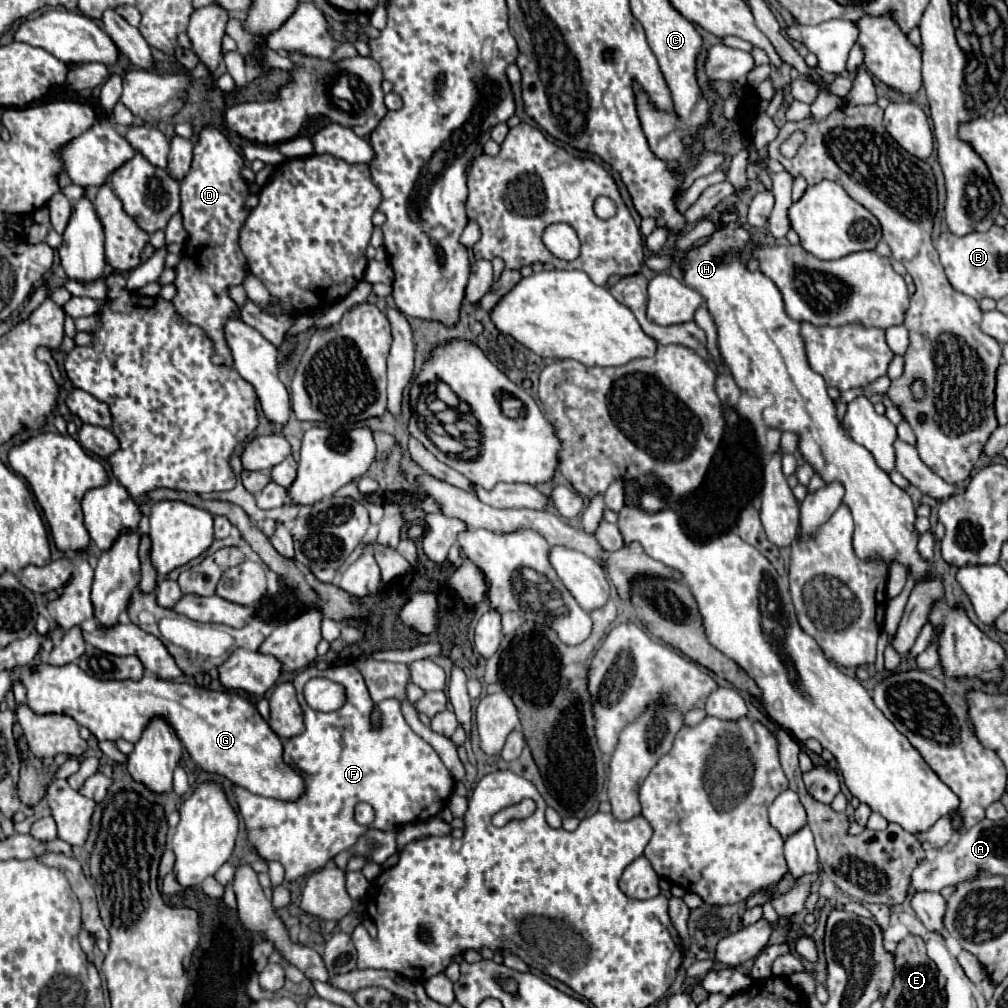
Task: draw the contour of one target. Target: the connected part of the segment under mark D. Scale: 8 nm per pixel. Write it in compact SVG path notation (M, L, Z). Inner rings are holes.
M211 124L201 128L193 148L191 170L181 182L181 216L189 236L181 260L175 266L173 284L177 294L171 300L179 318L199 326L213 340L213 362L217 366L231 368L233 358L223 334L223 326L227 324L227 318L241 318L241 310L229 296L229 288L241 286L249 274L247 260L239 250L239 230L247 220L247 214L251 214L245 204L249 186L241 176L243 166L243 156L229 144L223 132Z

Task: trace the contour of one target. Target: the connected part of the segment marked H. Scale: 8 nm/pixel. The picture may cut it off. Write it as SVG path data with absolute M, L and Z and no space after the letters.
M729 208L727 212L721 214L721 222L715 228L715 232L707 238L707 242L701 246L691 246L689 250L685 250L681 258L681 270L685 276L683 282L701 292L701 296L707 302L707 310L717 326L717 346L725 366L729 368L737 386L749 396L761 398L765 392L775 396L773 406L767 406L763 410L763 424L767 428L777 428L781 432L795 432L799 436L799 452L803 460L813 466L813 472L817 472L825 484L839 482L845 488L841 504L849 506L855 518L855 534L853 534L855 556L863 560L881 560L887 566L899 562L907 570L907 574L913 576L915 580L937 576L933 560L925 560L917 550L919 532L915 530L915 508L909 494L903 492L899 486L895 486L889 474L875 464L871 452L853 442L851 436L845 432L843 424L837 418L837 406L833 398L829 398L827 394L827 384L823 376L813 372L811 366L807 366L807 352L803 346L803 336L799 334L801 324L791 320L789 314L785 312L783 296L779 294L775 282L771 282L771 278L767 278L761 270L751 272L743 264L741 252L747 246L751 246L751 234L739 224L737 210Z

